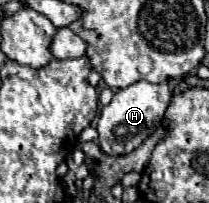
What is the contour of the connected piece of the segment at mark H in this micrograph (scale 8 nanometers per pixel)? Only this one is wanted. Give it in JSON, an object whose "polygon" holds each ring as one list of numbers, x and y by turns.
{"polygon":[[139,80,127,88,117,90,113,100,103,108,99,122,97,122,99,148,111,156,121,156,121,154,133,152,147,136,153,134,157,124,163,120,169,102,171,102,171,90,169,90,167,82,151,84,151,82]]}

